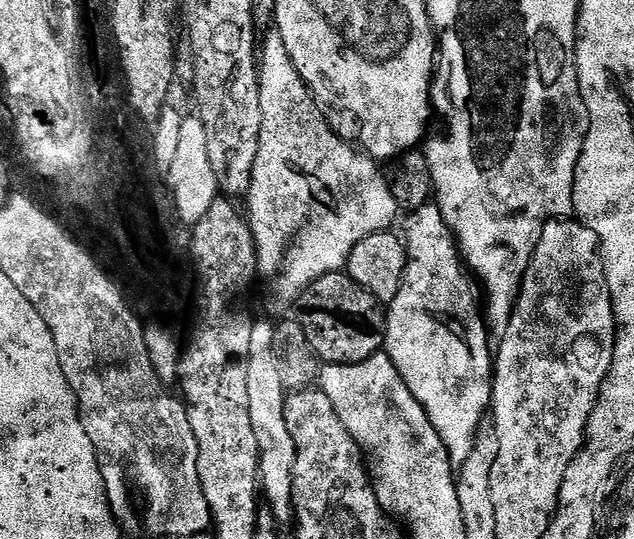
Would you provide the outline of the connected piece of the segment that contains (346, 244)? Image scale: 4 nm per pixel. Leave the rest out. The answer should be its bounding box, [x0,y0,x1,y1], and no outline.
[246,30,398,301]

